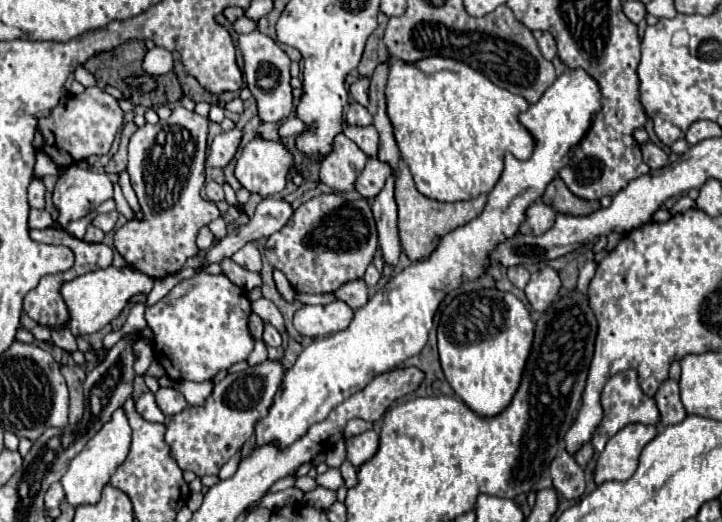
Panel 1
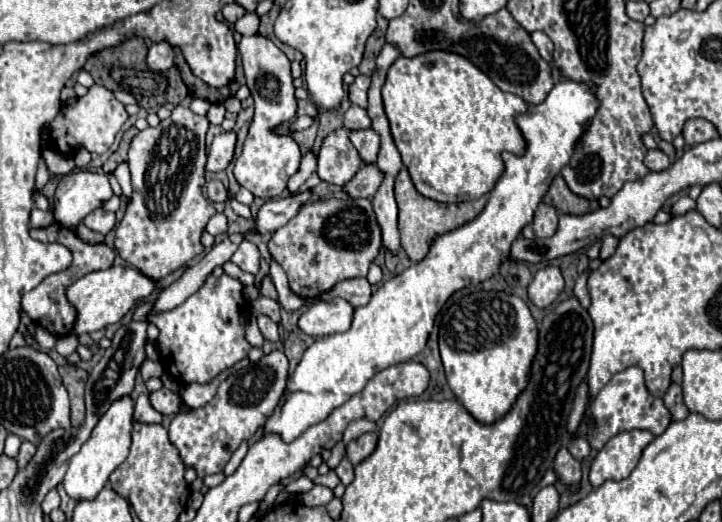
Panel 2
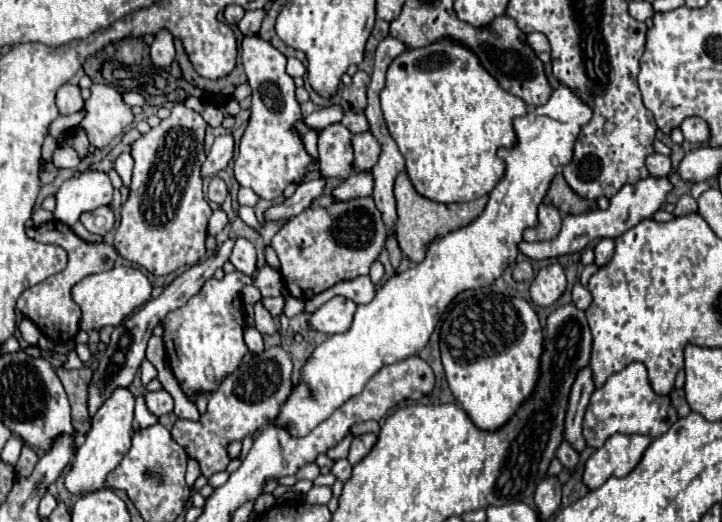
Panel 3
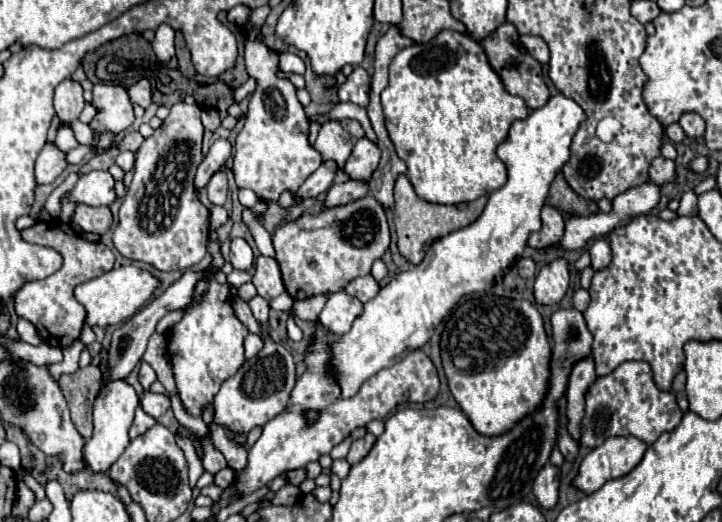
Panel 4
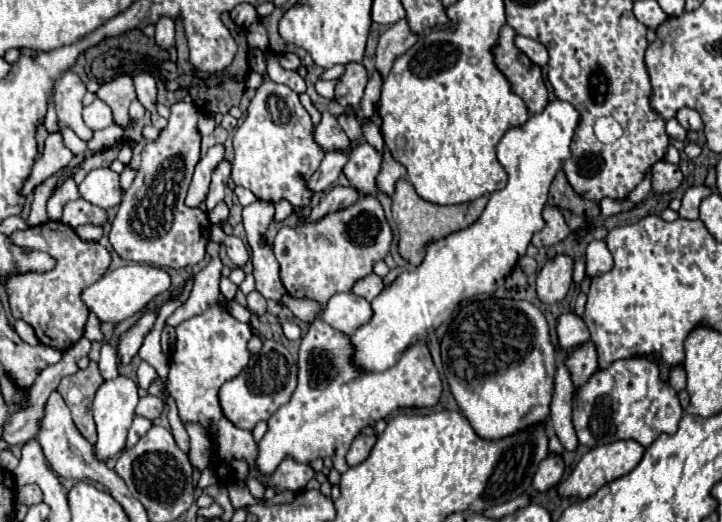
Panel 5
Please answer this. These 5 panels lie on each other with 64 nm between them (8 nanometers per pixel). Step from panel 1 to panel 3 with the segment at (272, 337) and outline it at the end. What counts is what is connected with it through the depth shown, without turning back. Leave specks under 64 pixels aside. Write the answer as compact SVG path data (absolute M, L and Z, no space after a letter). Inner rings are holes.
M262 302L254 304L254 322L260 334L276 334L276 324L268 314L268 310L262 306Z

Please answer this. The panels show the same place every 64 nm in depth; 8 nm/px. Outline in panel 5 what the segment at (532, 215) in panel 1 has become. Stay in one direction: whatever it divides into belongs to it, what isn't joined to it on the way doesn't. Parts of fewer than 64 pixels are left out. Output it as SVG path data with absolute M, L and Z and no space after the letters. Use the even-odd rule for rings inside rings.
M546 206L542 212L542 218L546 222L546 226L532 237L531 243L535 247L552 246L570 234L570 228L568 228L568 224L558 208Z

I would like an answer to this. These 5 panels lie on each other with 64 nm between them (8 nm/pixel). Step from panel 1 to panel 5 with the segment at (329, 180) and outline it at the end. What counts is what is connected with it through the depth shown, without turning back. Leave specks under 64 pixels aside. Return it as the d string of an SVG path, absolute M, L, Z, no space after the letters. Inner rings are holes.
M322 114L322 122L316 128L314 140L324 152L346 150L350 146L350 138L344 134L340 124L336 122L336 116L332 114Z

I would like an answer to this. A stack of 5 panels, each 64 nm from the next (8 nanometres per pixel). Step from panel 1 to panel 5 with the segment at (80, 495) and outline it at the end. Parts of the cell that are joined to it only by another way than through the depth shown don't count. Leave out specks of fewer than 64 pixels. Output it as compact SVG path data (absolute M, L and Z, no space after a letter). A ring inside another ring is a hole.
M118 376L114 380L106 380L98 388L94 404L92 404L96 432L98 432L98 440L94 444L94 456L96 456L96 460L108 462L112 456L116 456L118 452L124 450L124 446L126 446L126 434L128 434L128 428L130 428L130 424L134 420L134 414L136 414L134 412L136 404L138 404L138 388L126 376Z

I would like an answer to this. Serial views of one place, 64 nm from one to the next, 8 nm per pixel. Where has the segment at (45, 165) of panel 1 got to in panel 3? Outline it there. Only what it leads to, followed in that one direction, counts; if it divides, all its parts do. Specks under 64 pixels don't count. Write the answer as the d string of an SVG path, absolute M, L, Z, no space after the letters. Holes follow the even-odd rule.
M56 148L52 152L52 164L58 168L58 170L64 170L64 168L76 168L78 166L78 154L74 148Z

